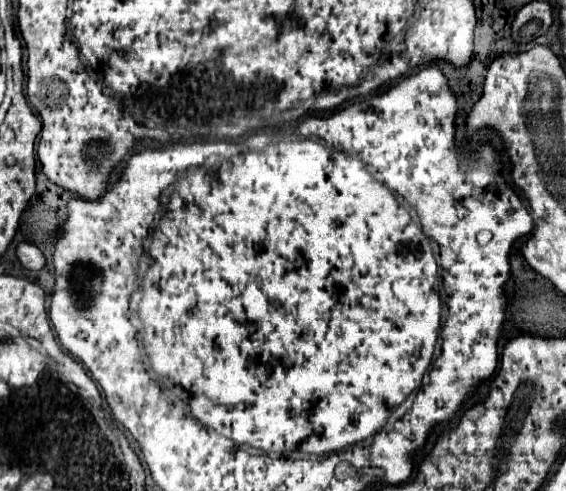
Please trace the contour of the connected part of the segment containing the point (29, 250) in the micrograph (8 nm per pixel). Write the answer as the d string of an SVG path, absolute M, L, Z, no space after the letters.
M20 242L16 246L16 256L26 270L42 270L44 262L46 262L44 254L30 242Z

